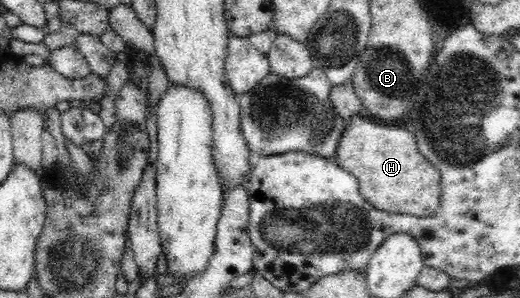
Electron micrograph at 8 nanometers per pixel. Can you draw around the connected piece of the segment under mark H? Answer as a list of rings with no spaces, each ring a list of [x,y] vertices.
[[[364,113],[353,115],[346,124],[333,159],[357,178],[361,196],[379,210],[426,217],[433,216],[441,204],[441,172],[419,152],[409,128],[379,124]]]

